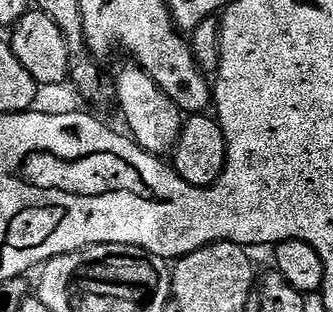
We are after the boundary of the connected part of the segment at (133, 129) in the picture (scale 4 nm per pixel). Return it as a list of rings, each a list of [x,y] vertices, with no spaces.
[[[126,62],[117,72],[117,100],[121,103],[122,114],[125,115],[124,127],[132,140],[153,156],[168,157],[181,137],[181,107],[171,98],[167,98],[167,94],[159,90],[156,82],[138,64],[132,62]]]

